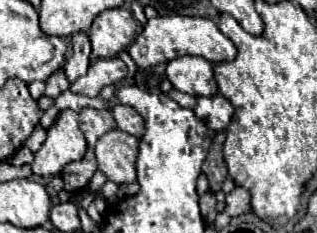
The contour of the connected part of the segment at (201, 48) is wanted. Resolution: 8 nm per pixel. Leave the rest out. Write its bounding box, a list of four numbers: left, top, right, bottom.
[129,16,237,68]

